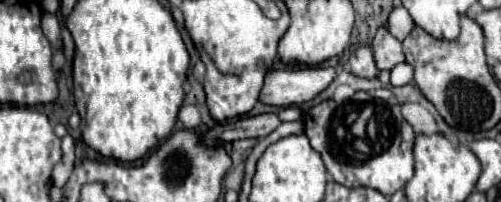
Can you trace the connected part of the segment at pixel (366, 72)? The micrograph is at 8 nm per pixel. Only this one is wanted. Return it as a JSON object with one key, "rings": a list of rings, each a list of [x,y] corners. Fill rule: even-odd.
{"rings":[[[359,46],[351,56],[349,56],[349,70],[351,74],[359,78],[377,78],[379,68],[375,66],[373,52],[369,46]]]}

